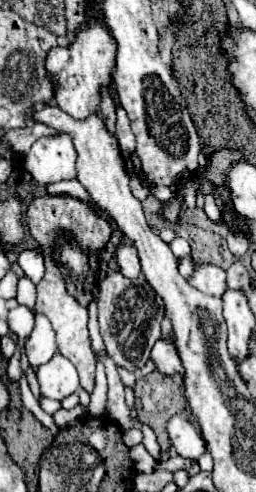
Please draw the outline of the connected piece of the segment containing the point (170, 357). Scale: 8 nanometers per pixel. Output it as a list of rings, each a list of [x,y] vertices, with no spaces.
[[[160,338],[156,342],[156,346],[152,348],[150,358],[156,362],[158,372],[162,372],[166,376],[176,376],[176,374],[182,376],[182,362],[178,358],[178,352],[176,352],[172,340]]]

